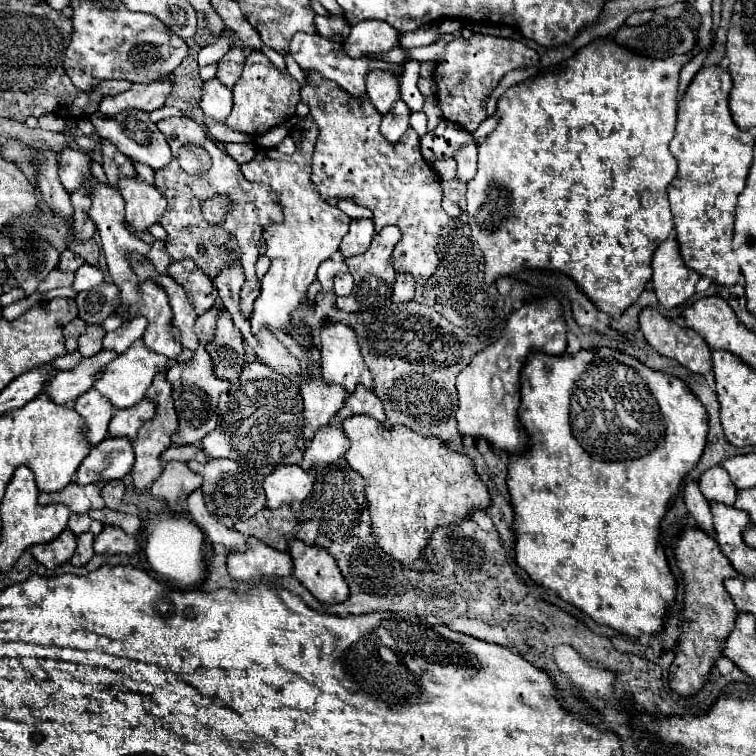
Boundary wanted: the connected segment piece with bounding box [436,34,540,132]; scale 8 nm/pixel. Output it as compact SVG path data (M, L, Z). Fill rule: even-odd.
M474 34L470 40L452 40L446 46L442 60L436 64L436 98L444 118L474 132L486 120L486 100L492 96L492 90L498 86L502 76L510 70L538 64L538 52L520 40L506 40L488 34Z

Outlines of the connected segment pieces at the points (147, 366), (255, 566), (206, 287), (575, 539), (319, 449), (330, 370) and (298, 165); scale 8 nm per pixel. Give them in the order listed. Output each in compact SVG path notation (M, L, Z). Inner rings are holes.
M140 340L140 342L134 342L134 346L130 346L128 352L116 356L112 362L108 362L102 378L98 382L94 382L92 388L98 390L102 396L106 396L114 408L126 410L126 408L136 406L144 398L144 392L152 384L154 374L162 372L166 364L168 364L166 356L160 356L160 354L148 350Z
M250 536L244 554L228 556L228 572L234 580L252 580L256 576L284 578L292 574L292 558L288 552L270 548L262 540Z
M190 258L182 262L172 262L168 266L168 274L188 292L188 298L198 316L212 308L218 298L218 290L216 286L212 286L212 278L204 270L200 270Z
M614 348L580 350L574 358L568 354L556 358L556 356L532 352L528 356L526 366L522 368L520 378L522 378L522 390L520 390L522 406L518 410L518 416L530 434L532 448L524 456L514 456L514 458L510 456L510 464L508 464L508 490L512 498L512 508L514 508L518 566L524 568L536 584L554 590L562 600L582 610L596 624L610 626L620 634L634 636L634 638L640 638L644 634L660 636L664 632L666 610L676 602L676 578L668 568L666 554L660 544L660 524L668 514L672 500L678 496L684 476L698 464L698 458L702 456L702 450L706 446L706 436L708 436L706 408L700 404L700 400L690 392L690 388L682 380L664 372L650 370L640 360Z
M324 426L318 430L318 434L308 442L308 448L304 450L304 458L300 466L304 470L316 468L318 472L326 466L340 462L350 448L350 440L346 434L336 426Z
M328 324L320 332L320 368L328 384L340 384L354 392L358 384L372 390L372 374L364 366L356 334L346 324Z
M306 116L292 128L292 138L296 142L296 152L292 156L286 156L276 148L258 148L252 162L242 164L242 174L248 182L268 184L278 194L278 204L284 214L282 222L274 222L264 230L266 256L272 260L272 264L262 278L262 290L258 300L254 302L254 312L250 318L254 334L260 332L260 328L268 328L272 332L290 328L292 312L306 298L308 286L316 280L316 270L320 262L330 258L338 250L350 226L350 218L336 206L328 206L320 198L314 182L310 179L317 136L314 120Z

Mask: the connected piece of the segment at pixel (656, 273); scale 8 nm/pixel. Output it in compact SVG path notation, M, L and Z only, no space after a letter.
M668 238L658 246L652 258L652 288L666 310L684 304L694 294L698 280L700 276L684 266L674 238Z

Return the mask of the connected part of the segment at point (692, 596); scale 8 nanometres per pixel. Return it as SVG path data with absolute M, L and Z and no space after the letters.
M686 528L676 544L678 566L684 574L684 612L682 612L682 634L676 650L676 658L670 666L670 688L678 696L692 696L702 690L708 674L714 668L714 660L722 656L724 640L734 628L738 610L724 588L726 578L738 576L730 560L722 554L718 542L706 536L698 528Z

